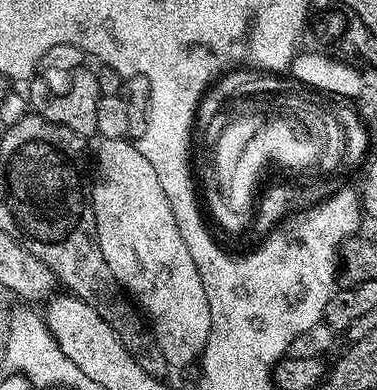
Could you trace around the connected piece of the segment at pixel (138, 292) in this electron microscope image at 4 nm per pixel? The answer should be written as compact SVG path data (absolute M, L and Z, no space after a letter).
M130 139L103 140L99 157L93 160L93 183L89 188L91 209L95 219L95 240L109 270L117 278L128 297L141 309L149 331L154 336L165 362L172 368L183 368L200 359L207 345L211 329L209 298L205 298L205 286L197 266L185 247L185 238L177 230L177 218L173 218L173 206L161 190L161 181L153 170L153 165L141 154L138 143Z

